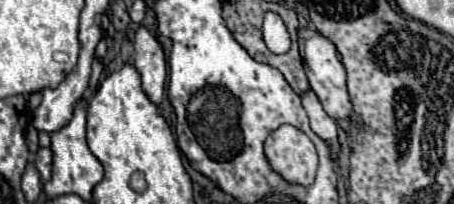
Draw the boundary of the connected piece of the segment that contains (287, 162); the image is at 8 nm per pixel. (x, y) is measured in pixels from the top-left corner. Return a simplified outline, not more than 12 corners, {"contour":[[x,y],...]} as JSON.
{"contour":[[282,125],[264,151],[286,181],[312,185],[314,143]]}

